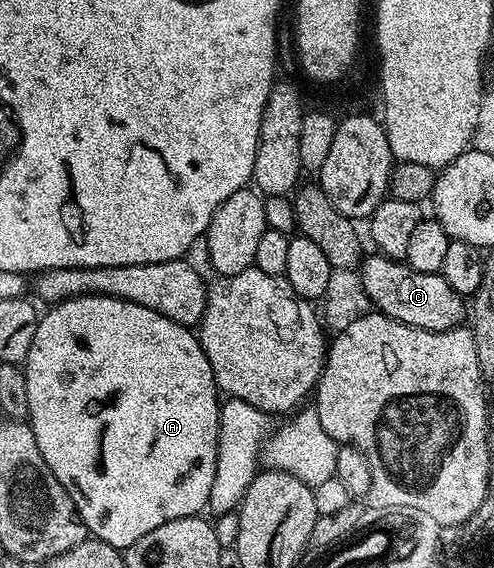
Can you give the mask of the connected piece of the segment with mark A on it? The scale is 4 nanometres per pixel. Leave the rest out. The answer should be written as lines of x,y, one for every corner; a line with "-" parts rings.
81,294
75,298
65,298
62,302
53,303
47,310
50,311
47,314
45,311
38,319
36,336
32,336
32,348
28,348
24,363
30,409
28,425
36,436
36,444
48,468
52,468
52,476
56,476
56,480
60,480
68,492
87,531
97,541
112,544
125,552
129,546
136,544
136,540
160,528
160,524
168,524
168,520
201,515
207,509
212,478
216,471
220,391
214,383
212,364
208,364
208,356
198,341
197,333
189,326
168,320
168,316
160,316
160,312
152,312
152,308
144,308
144,304
103,294

